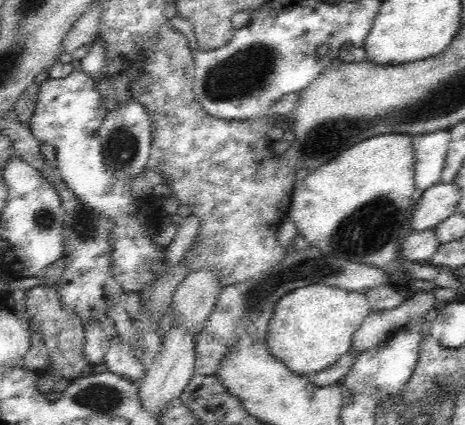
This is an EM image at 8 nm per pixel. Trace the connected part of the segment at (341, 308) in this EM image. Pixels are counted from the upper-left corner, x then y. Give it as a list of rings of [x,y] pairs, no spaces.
[[[322,283],[300,286],[279,298],[274,306],[267,335],[268,351],[295,374],[320,372],[351,350],[356,330],[371,312],[366,293]]]

